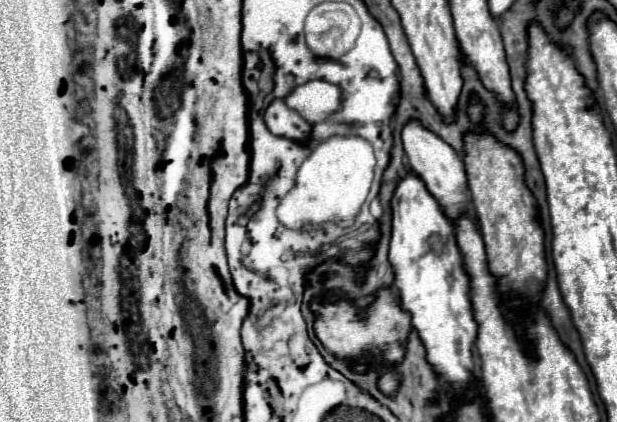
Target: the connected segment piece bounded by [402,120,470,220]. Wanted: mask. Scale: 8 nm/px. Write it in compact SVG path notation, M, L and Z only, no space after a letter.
M408 120L404 124L402 144L404 144L406 158L408 158L408 166L424 180L426 188L438 200L444 214L450 220L466 214L470 210L470 198L468 198L468 188L466 188L464 162L458 154L454 154L454 150L450 150L450 144L442 142L442 138L438 138L438 134L434 134L432 130L426 130L422 126L422 122L414 122L414 120Z

